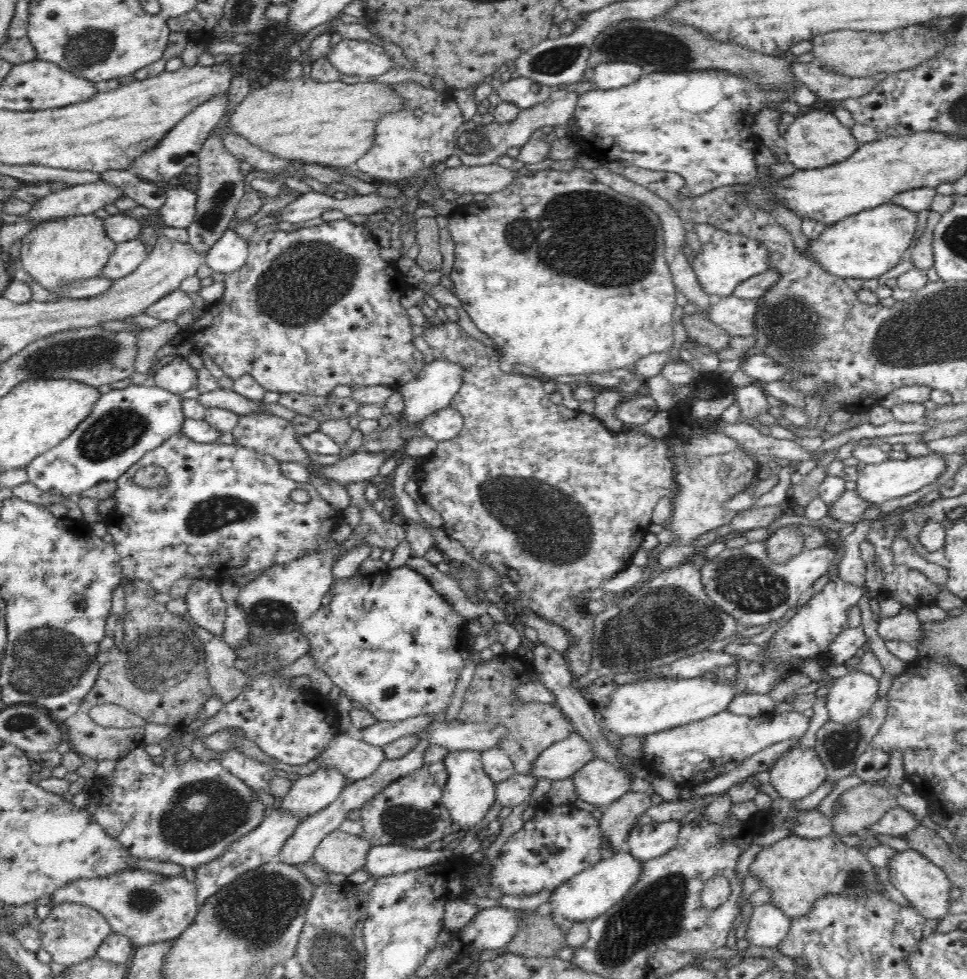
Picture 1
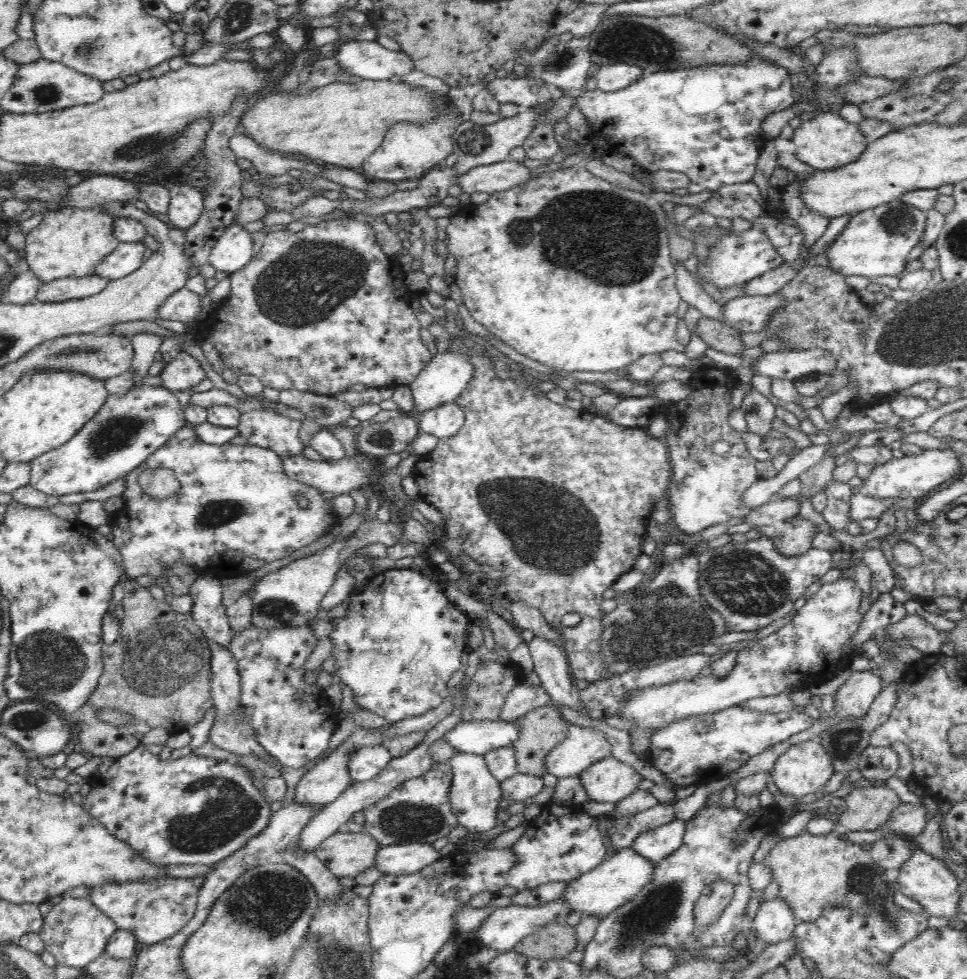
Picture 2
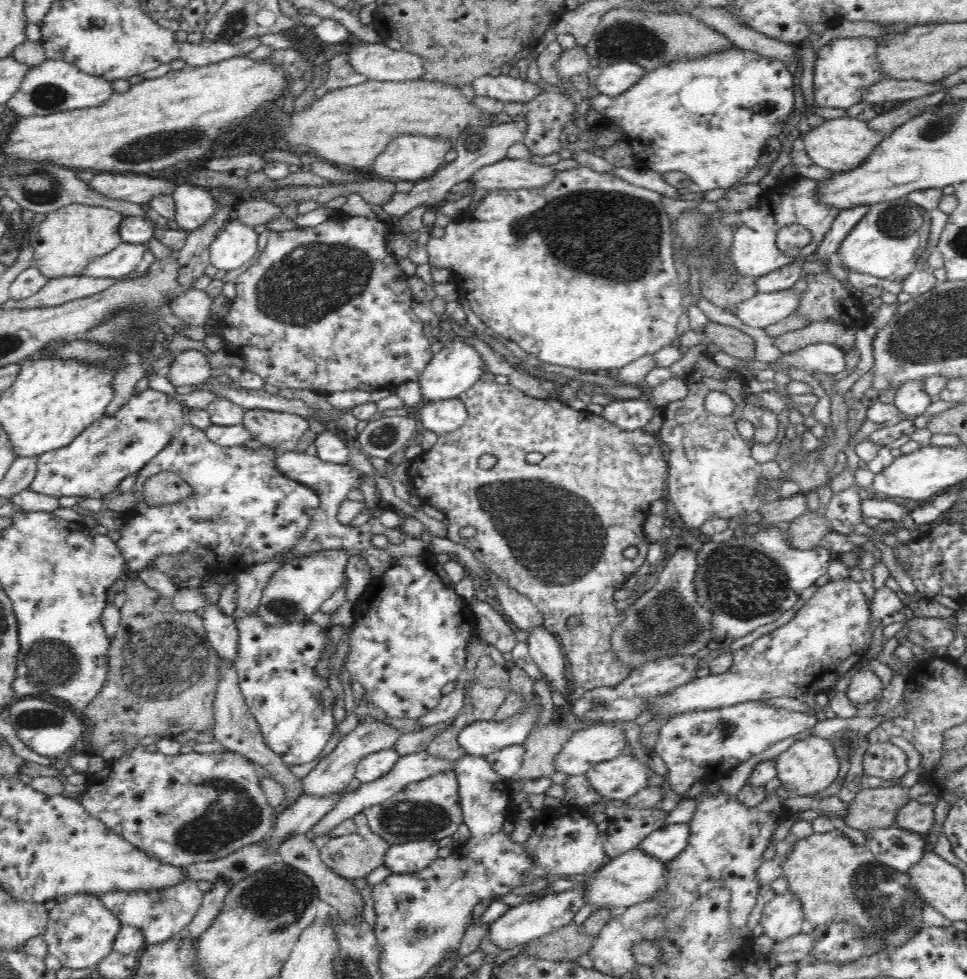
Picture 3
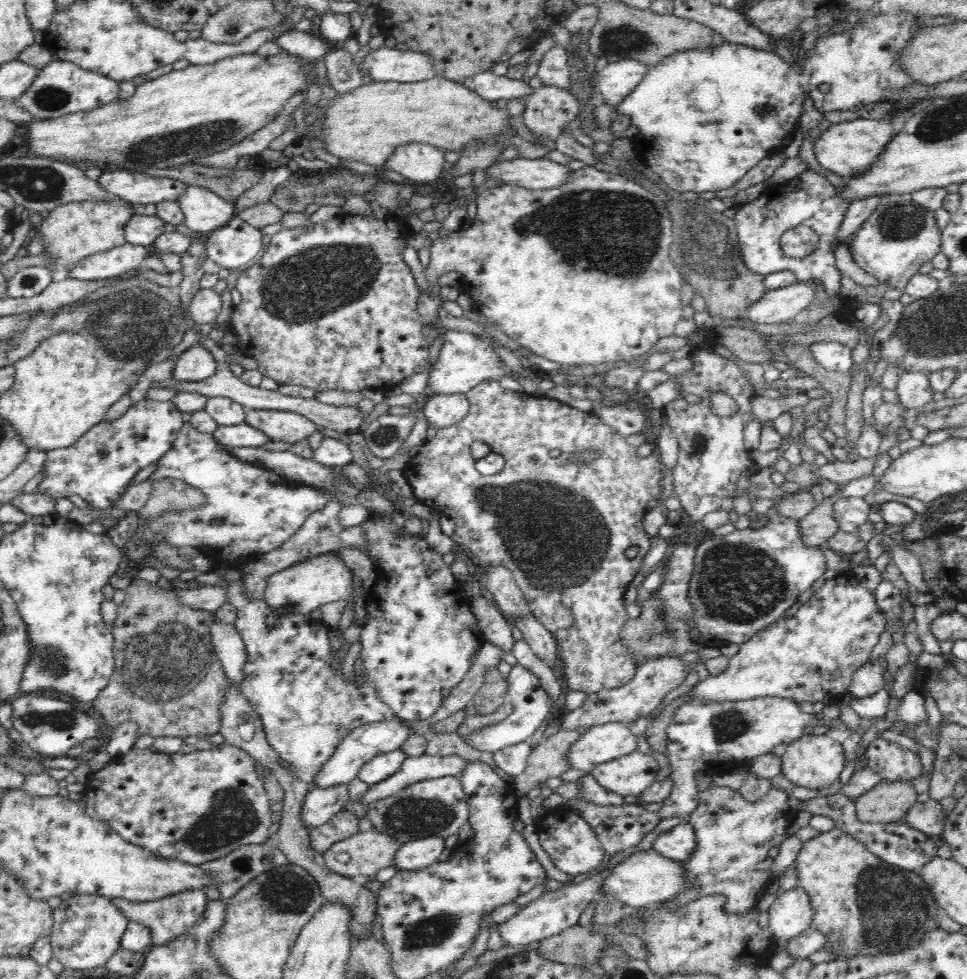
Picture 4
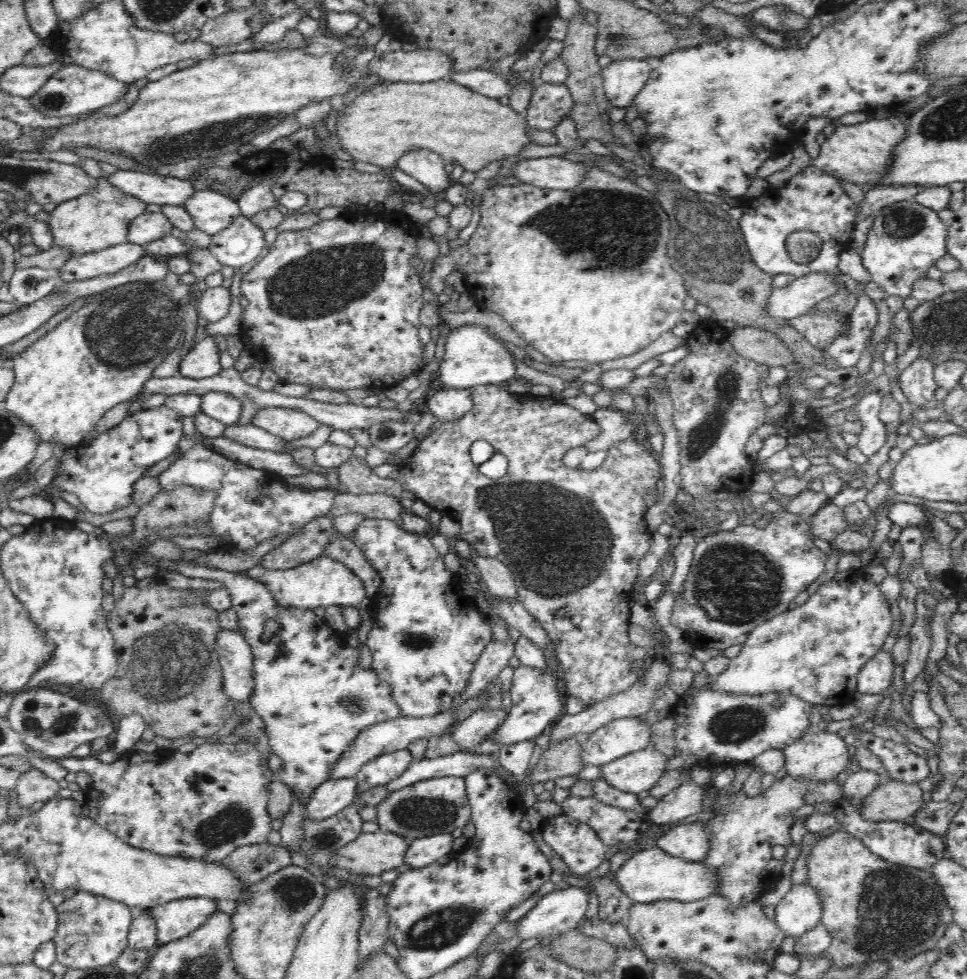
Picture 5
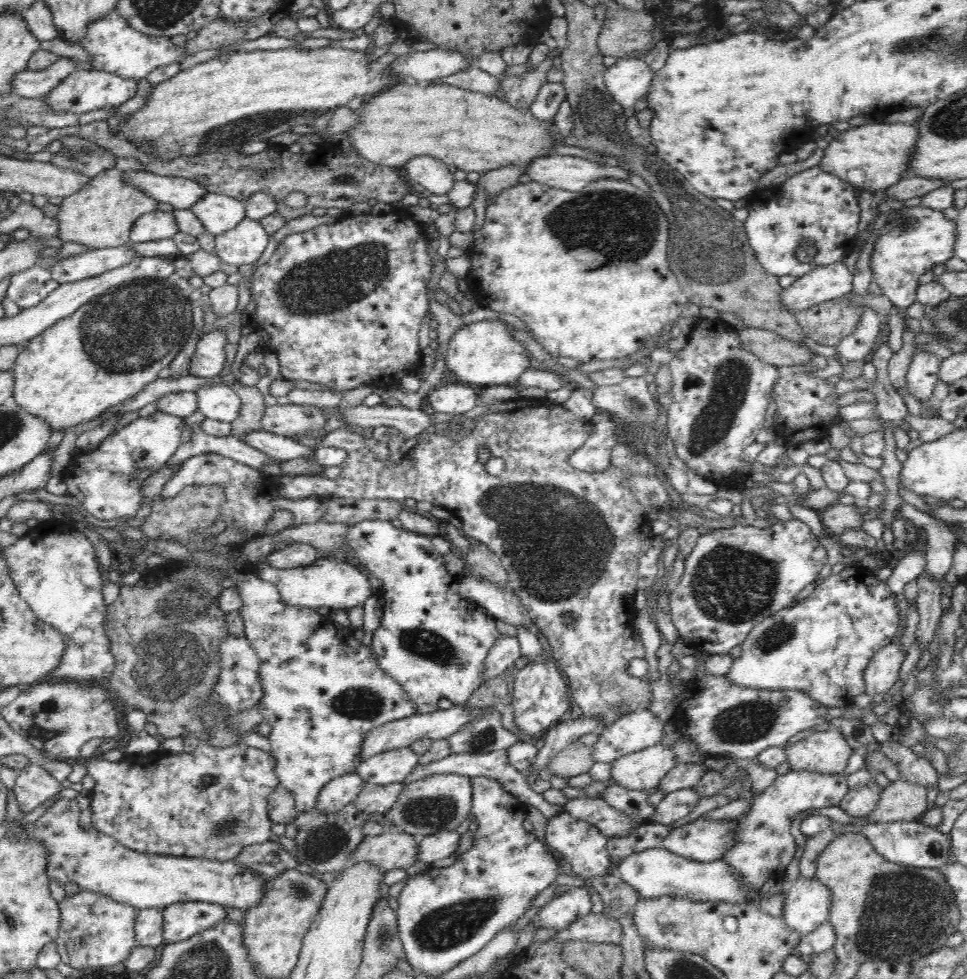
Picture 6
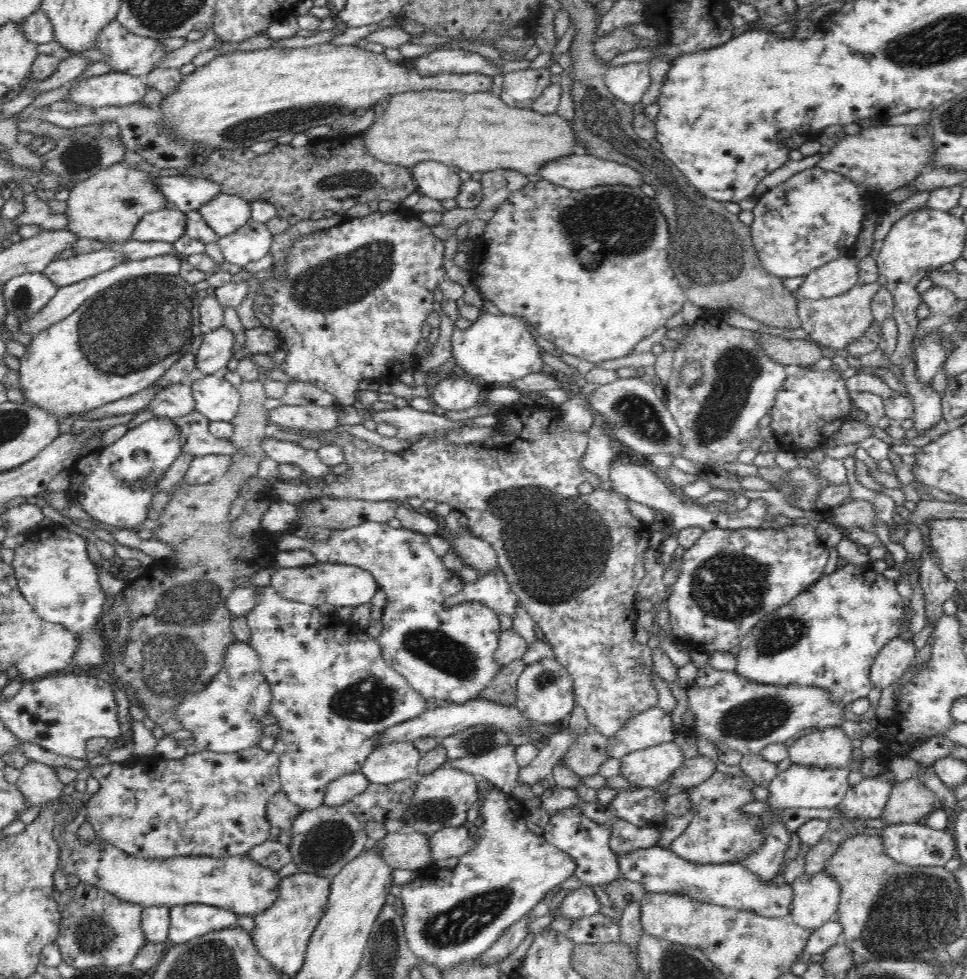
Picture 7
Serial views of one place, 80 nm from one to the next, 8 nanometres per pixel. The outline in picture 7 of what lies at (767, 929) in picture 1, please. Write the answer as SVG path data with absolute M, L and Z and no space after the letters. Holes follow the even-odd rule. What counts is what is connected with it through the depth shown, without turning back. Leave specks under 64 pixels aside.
M825 872L818 874L806 874L799 876L791 884L793 897L791 904L791 916L789 921L802 928L818 928L825 922L833 920L840 902L840 885L835 878Z

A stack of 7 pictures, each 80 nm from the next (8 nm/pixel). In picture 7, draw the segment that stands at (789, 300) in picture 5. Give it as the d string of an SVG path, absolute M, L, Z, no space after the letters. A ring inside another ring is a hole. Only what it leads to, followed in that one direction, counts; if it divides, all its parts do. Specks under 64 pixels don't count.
M852 254L843 255L810 271L793 295L798 301L820 300L820 298L832 298L848 292L858 280L859 261L860 259Z

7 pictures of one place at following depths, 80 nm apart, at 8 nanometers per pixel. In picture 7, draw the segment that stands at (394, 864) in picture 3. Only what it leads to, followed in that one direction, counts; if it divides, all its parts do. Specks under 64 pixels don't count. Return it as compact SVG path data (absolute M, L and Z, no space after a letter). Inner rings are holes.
M464 825L437 830L428 835L431 858L436 864L452 856L460 858L475 847L476 839L477 835L472 835Z

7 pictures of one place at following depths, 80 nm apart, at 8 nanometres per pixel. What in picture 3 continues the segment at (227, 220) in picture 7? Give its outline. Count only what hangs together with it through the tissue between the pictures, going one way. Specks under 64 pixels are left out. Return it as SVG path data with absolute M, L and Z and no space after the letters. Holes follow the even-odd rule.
M192 184L178 186L171 194L175 204L176 224L186 230L201 227L216 211L214 195Z

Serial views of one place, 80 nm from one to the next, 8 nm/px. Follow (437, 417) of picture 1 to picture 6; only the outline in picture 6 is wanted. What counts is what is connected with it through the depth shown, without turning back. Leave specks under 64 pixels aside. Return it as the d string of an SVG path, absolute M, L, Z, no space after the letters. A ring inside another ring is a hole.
M451 383L433 389L428 401L435 412L461 415L476 408L477 387L470 384Z

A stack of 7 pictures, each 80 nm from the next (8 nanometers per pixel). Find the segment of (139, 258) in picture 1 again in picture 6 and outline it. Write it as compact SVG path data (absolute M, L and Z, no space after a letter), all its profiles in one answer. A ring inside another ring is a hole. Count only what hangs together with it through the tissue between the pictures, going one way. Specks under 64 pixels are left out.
M128 242L120 246L88 250L62 262L56 262L50 271L52 278L61 285L89 279L120 266L126 266L136 257L132 243Z

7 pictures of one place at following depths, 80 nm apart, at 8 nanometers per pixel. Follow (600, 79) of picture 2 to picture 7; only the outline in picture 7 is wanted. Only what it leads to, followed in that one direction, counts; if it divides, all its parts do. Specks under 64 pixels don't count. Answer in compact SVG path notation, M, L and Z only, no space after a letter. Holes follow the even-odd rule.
M630 62L622 66L610 66L605 73L605 84L617 100L632 106L638 104L651 84L650 64Z

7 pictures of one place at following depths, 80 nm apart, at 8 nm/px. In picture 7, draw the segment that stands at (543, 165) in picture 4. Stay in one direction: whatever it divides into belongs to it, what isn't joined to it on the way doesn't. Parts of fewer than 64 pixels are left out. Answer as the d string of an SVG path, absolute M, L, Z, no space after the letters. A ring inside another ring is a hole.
M585 152L563 156L544 164L539 175L556 186L577 191L608 184L640 187L646 183L642 182L644 177L635 169Z

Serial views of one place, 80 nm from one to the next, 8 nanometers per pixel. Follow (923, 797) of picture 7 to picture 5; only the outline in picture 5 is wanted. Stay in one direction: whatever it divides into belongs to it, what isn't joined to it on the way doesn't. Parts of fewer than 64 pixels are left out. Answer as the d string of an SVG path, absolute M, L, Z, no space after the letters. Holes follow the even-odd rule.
M883 780L864 798L859 811L864 820L872 822L910 821L924 804L923 794L918 783Z

